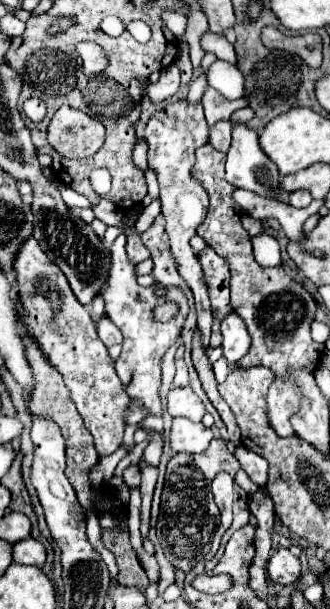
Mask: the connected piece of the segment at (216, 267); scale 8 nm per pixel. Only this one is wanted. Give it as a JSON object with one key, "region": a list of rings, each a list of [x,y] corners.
{"region":[[[203,249],[197,253],[197,259],[203,267],[205,285],[211,299],[213,309],[213,333],[211,333],[211,347],[221,347],[221,321],[233,313],[233,307],[229,303],[229,269],[227,261],[221,261],[221,257],[211,249]]]}

